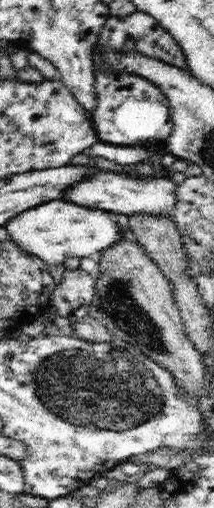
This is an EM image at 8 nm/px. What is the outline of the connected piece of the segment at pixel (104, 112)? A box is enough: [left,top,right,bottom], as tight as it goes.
[89,74,172,146]

